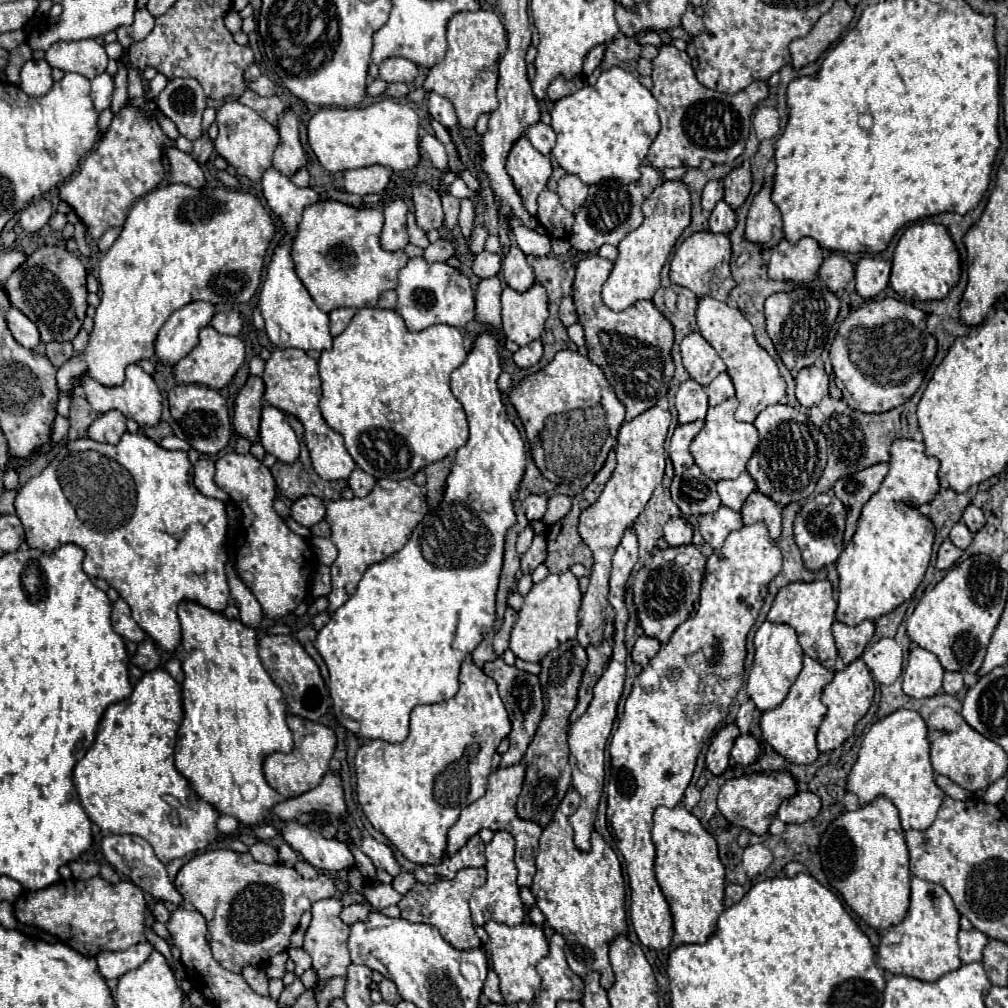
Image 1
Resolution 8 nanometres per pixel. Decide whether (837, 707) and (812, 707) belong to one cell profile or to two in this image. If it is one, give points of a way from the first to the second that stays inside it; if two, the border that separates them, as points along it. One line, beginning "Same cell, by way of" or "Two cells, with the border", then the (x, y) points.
Two cells, with the border (821, 753), (818, 750), (816, 738), (818, 728), (828, 711), (826, 705), (822, 702), (821, 695), (824, 688), (834, 679), (835, 671)

